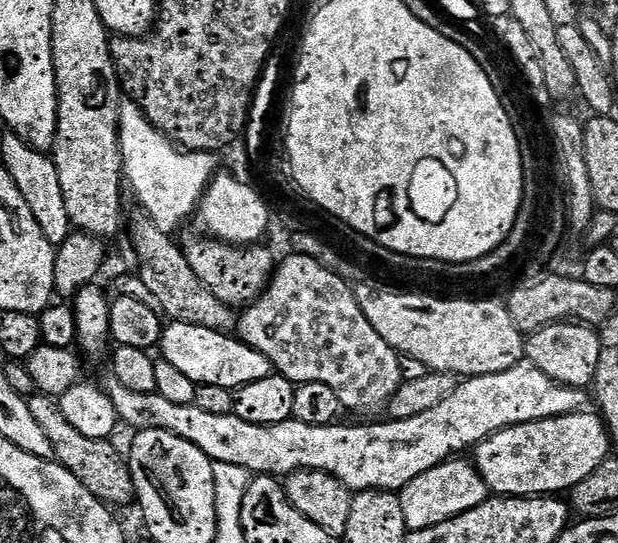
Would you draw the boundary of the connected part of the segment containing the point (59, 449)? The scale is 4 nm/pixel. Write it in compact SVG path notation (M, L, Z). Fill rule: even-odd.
M36 393L27 399L27 403L29 412L33 412L37 424L41 424L45 436L49 436L49 444L53 444L54 461L62 464L69 472L73 472L73 476L77 476L77 480L81 480L81 484L85 484L85 488L93 492L98 502L116 508L115 506L127 506L130 502L132 505L136 501L131 469L127 467L124 455L122 453L119 455L115 451L114 441L81 436L81 432L77 432L77 428L73 428L73 424L65 420L58 401L45 394Z

